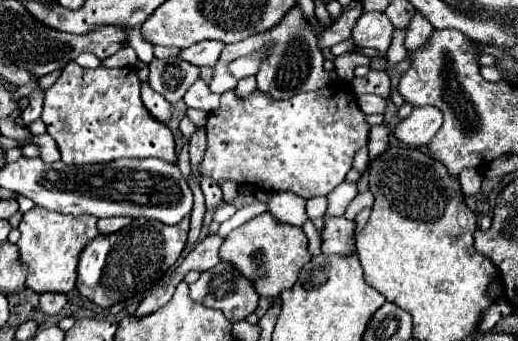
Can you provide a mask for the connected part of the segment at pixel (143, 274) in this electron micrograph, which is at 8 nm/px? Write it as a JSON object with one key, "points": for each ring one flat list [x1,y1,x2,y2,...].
{"points":[[190,218,174,226,162,226,154,220,132,220,126,230,108,236,96,236,80,254,78,262,78,282,76,288,82,296,88,296,102,308,108,308,120,300,126,300,134,294,150,290,164,272,180,258,186,238,188,238]]}

